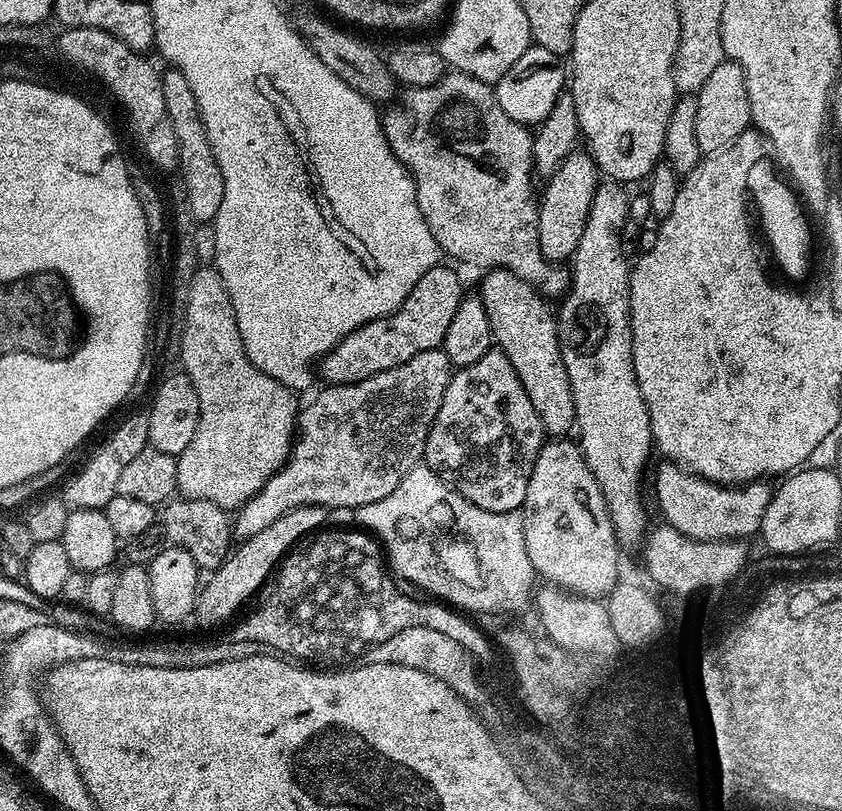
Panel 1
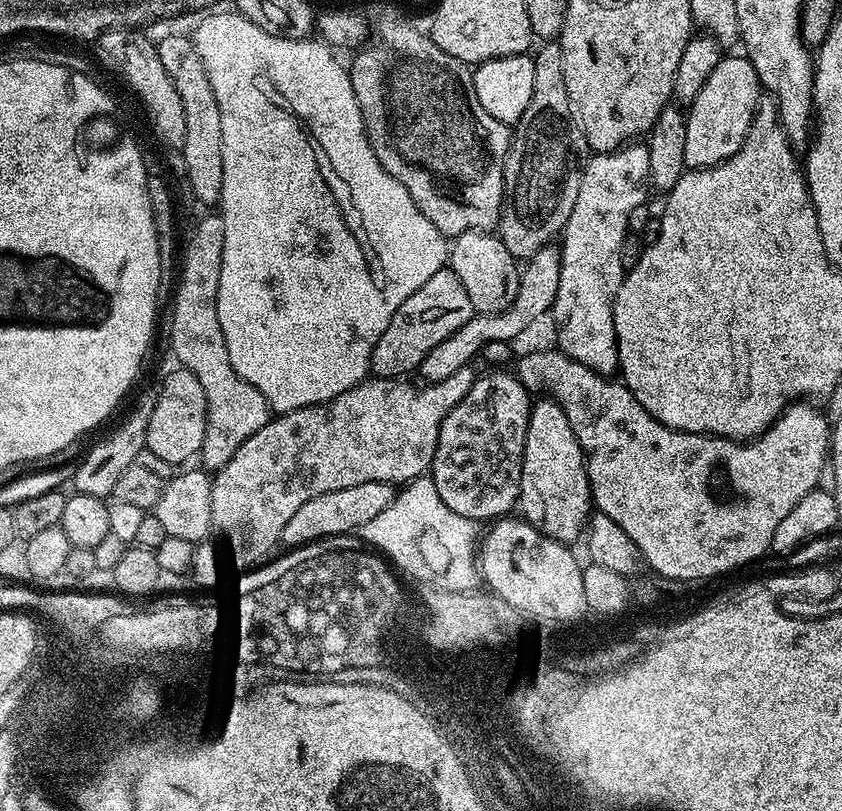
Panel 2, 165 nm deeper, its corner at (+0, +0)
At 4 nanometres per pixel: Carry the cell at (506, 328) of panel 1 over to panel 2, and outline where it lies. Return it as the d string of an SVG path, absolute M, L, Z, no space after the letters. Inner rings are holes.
M491 231L464 232L455 237L450 244L450 267L454 274L458 274L462 286L466 286L466 294L470 294L470 302L477 313L501 312L518 294L518 261L510 254L510 250L506 250L499 235Z

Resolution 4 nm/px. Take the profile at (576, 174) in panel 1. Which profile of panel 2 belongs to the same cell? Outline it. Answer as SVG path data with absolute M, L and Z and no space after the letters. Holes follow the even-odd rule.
M549 246L543 248L534 254L520 268L520 285L518 286L518 294L512 300L508 307L501 312L491 314L474 314L470 318L470 322L466 322L466 326L462 326L454 334L450 334L450 338L446 338L446 342L438 342L438 346L434 346L434 350L430 350L430 354L426 354L426 358L420 364L418 376L421 376L421 381L429 384L437 384L446 378L450 378L450 374L456 373L460 368L467 368L473 362L472 359L478 354L483 353L484 348L490 342L516 342L516 339L531 326L535 320L540 320L543 316L547 317L552 310L554 298L558 298L558 278L562 275L562 262L560 261L559 247Z

